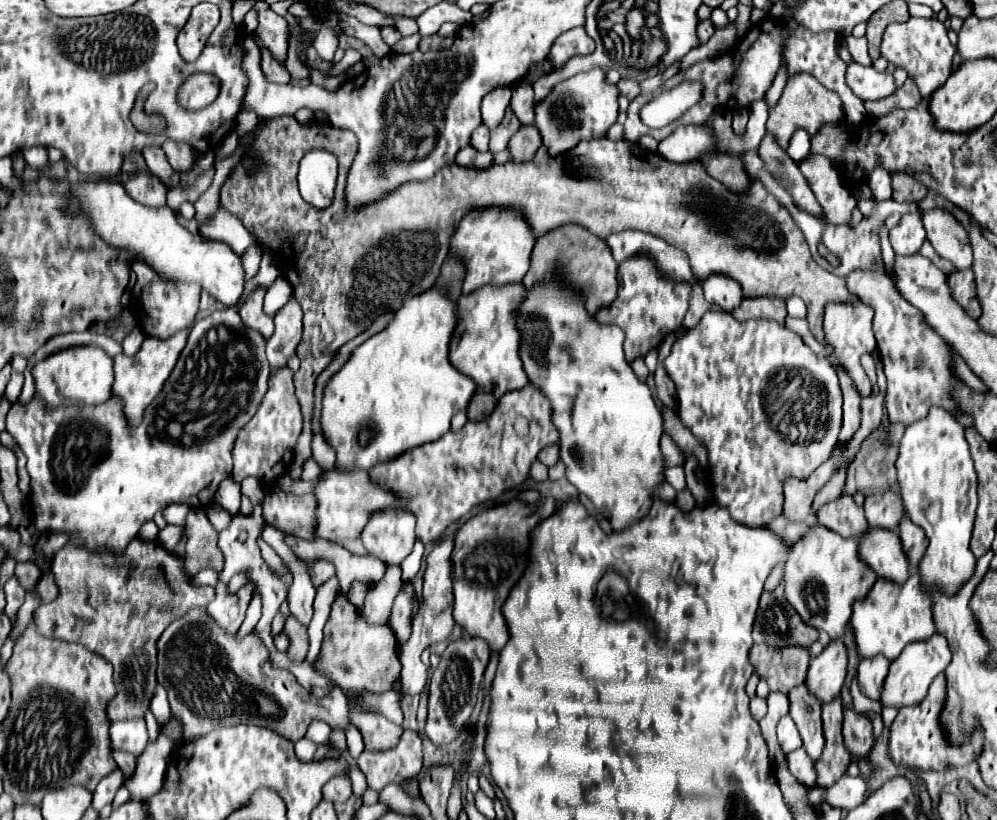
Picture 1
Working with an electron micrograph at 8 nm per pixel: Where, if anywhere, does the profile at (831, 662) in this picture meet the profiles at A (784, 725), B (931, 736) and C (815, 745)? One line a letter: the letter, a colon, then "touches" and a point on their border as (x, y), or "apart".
A: apart
B: apart
C: touches (812, 695)

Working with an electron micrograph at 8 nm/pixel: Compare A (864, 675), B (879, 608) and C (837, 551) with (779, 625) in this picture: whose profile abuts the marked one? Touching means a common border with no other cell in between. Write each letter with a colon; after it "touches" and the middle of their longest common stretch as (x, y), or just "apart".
A: apart
B: apart
C: touches (797, 611)

